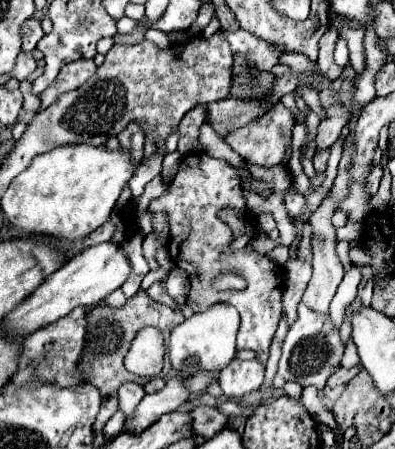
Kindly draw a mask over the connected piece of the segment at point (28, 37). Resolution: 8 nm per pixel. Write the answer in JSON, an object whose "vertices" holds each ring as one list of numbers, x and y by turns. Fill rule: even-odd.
{"vertices":[[33,17,33,19,27,19,27,21,23,23,23,27,21,27,21,39,23,39,21,49,23,49,23,51,33,51,41,37,43,37,41,21,35,19,35,17]]}

